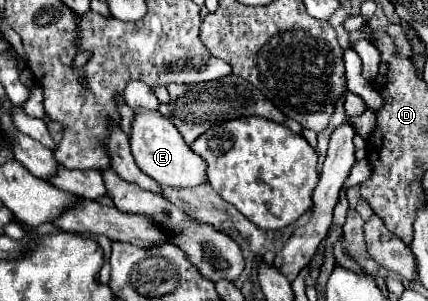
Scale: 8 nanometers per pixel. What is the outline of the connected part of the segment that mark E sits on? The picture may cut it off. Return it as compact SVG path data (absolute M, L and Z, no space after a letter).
M138 112L132 122L132 136L130 136L130 148L136 158L138 168L154 178L160 186L170 188L196 188L204 182L208 182L206 174L206 162L190 150L190 146L182 140L176 126L164 118L160 112Z

